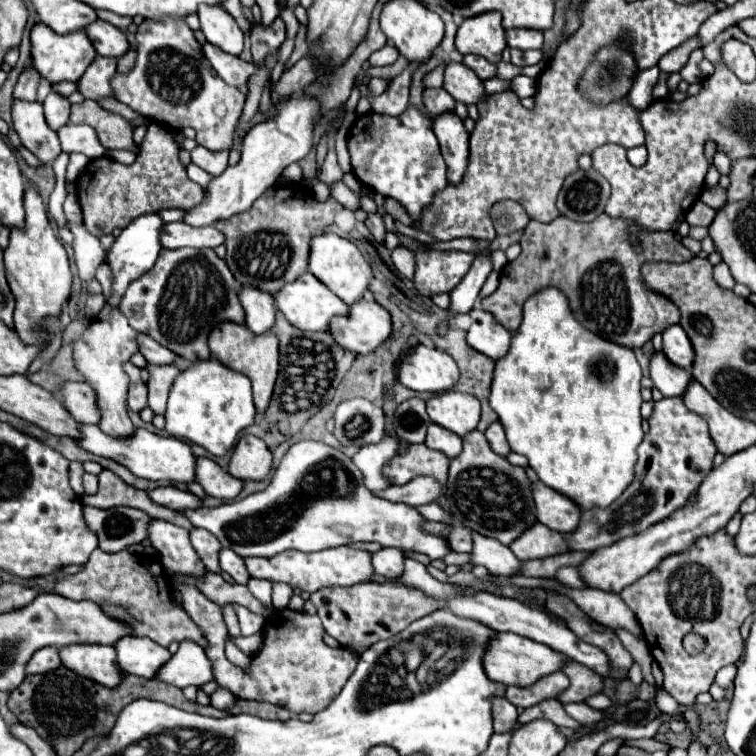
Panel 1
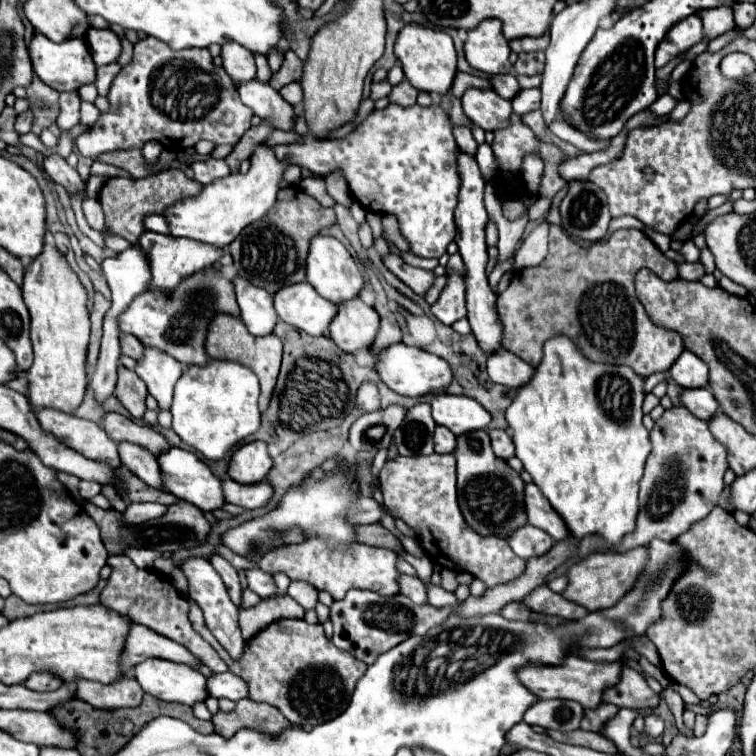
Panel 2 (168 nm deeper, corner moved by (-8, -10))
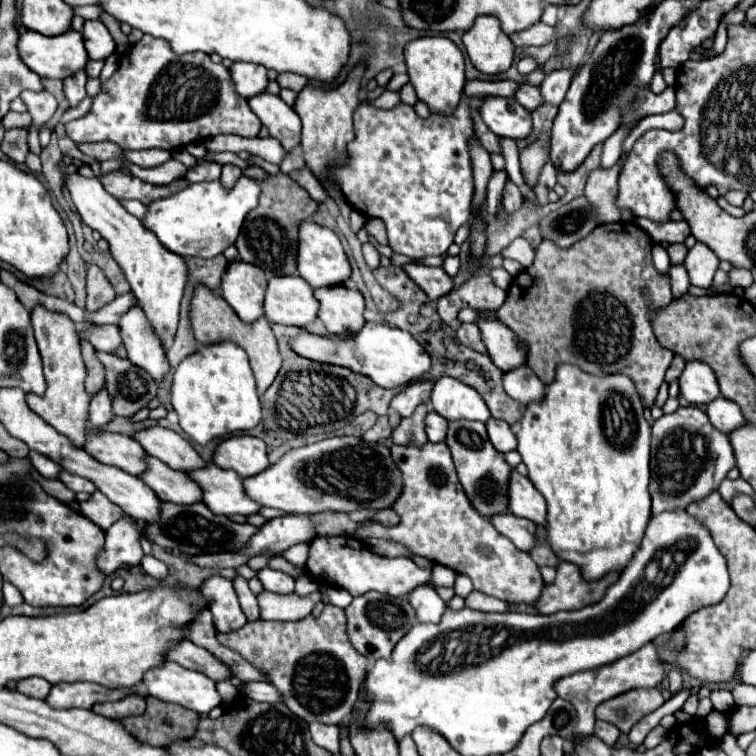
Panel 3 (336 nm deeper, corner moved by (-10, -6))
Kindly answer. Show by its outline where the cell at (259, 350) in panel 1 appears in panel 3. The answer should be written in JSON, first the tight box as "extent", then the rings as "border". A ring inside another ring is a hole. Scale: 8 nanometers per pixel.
{"extent":[190,287,282,395],"border":[[[196,287],[196,293],[194,293],[194,299],[192,299],[190,319],[192,319],[194,337],[202,345],[214,345],[214,343],[220,343],[220,341],[232,341],[232,343],[240,345],[248,353],[260,395],[272,385],[272,381],[278,375],[278,369],[282,365],[282,355],[280,355],[280,349],[278,349],[278,341],[276,341],[276,337],[272,333],[272,327],[264,317],[260,317],[252,325],[242,323],[238,319],[238,315],[234,313],[234,309],[224,299],[216,297],[208,287]]]}

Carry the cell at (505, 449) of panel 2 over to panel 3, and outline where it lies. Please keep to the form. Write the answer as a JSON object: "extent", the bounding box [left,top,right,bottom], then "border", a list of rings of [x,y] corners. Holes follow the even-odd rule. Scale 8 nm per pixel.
{"extent":[486,419,516,453],"border":[[[488,419],[486,427],[488,427],[488,437],[490,437],[492,445],[496,447],[496,451],[508,453],[508,451],[516,449],[516,435],[512,433],[508,423],[498,421],[498,419]]]}

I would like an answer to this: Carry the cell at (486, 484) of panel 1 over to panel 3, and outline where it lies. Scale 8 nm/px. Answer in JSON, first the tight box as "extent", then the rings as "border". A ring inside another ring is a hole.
{"extent":[446,421,510,519],"border":[[[452,421],[448,425],[448,437],[446,437],[446,445],[450,447],[456,471],[458,471],[458,479],[472,503],[472,507],[492,519],[494,515],[500,513],[508,513],[508,505],[510,505],[510,497],[508,497],[508,481],[510,481],[510,465],[504,459],[504,453],[498,453],[486,433],[486,425],[480,421]]]}

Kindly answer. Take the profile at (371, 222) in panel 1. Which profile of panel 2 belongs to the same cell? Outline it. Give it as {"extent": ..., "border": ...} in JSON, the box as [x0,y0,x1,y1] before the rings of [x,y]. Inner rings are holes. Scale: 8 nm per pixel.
{"extent":[384,253,436,295],"border":[[[392,253],[386,257],[384,265],[386,265],[398,279],[402,279],[414,293],[418,293],[418,295],[426,295],[426,291],[432,287],[434,277],[436,277],[432,271],[412,267],[412,265],[404,263],[398,255],[392,255]]]}

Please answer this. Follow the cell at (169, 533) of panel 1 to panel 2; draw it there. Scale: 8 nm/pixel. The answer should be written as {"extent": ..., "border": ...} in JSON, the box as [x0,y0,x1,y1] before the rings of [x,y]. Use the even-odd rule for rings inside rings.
{"extent":[182,559,244,659],"border":[[[188,559],[184,561],[182,565],[182,571],[186,573],[188,577],[188,585],[190,585],[190,599],[194,599],[198,603],[198,607],[202,609],[204,613],[204,619],[206,619],[206,625],[208,629],[212,631],[212,635],[218,639],[218,643],[230,653],[232,659],[238,659],[242,655],[242,649],[244,649],[244,641],[242,641],[242,635],[240,635],[240,627],[238,627],[238,607],[230,601],[228,597],[228,591],[220,579],[220,575],[216,573],[216,569],[206,561],[206,559]]]}

